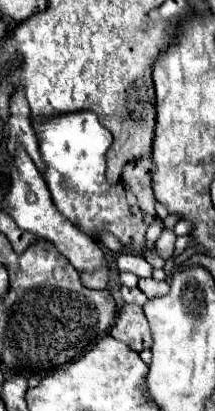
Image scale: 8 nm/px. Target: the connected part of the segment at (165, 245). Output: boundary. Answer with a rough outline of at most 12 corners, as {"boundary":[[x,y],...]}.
{"boundary":[[163,231],[155,243],[157,255],[169,259],[173,255],[175,235]]}

